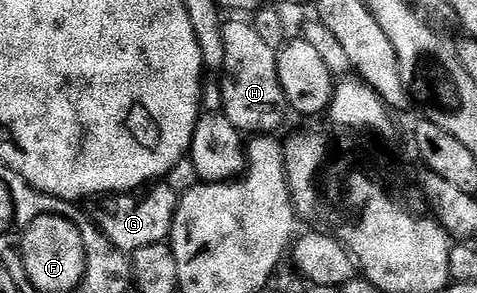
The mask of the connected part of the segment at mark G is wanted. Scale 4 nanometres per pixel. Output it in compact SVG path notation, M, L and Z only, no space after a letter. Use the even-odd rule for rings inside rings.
M158 183L141 195L110 195L101 202L96 224L117 249L133 255L138 249L161 245L174 230L174 216L178 211L179 194L169 184ZM150 192L151 193L146 193ZM146 193L146 194L145 194ZM142 196L143 197L138 197Z

